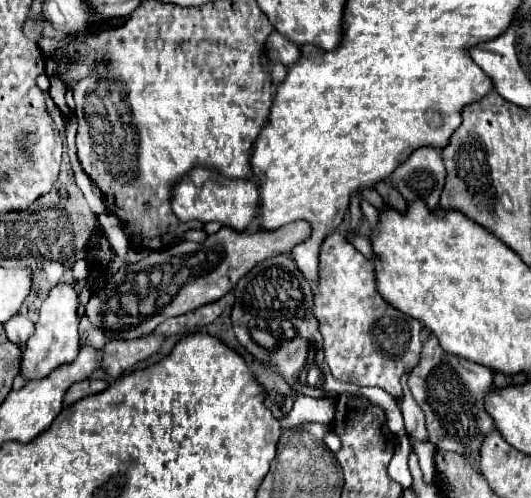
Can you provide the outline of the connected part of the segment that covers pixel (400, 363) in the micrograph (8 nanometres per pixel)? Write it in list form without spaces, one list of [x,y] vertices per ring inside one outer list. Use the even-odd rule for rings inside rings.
[[[339,230],[331,232],[325,238],[325,244],[321,246],[319,256],[319,268],[321,268],[321,282],[315,288],[315,316],[321,322],[321,334],[325,338],[325,362],[331,368],[331,374],[341,382],[351,382],[357,386],[379,386],[385,392],[389,392],[393,398],[401,398],[403,390],[399,384],[399,378],[403,370],[417,366],[419,354],[421,354],[421,324],[403,314],[401,310],[387,304],[381,294],[377,292],[377,280],[373,262],[365,258]]]

